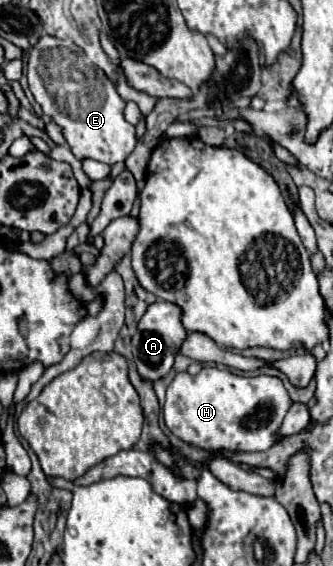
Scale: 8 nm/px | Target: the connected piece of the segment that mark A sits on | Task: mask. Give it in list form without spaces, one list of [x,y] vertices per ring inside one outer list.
[[[155,301],[153,305],[149,305],[147,313],[141,317],[137,331],[133,335],[133,361],[137,365],[139,377],[151,383],[167,377],[185,337],[187,333],[181,325],[181,309],[177,305],[167,301]]]

